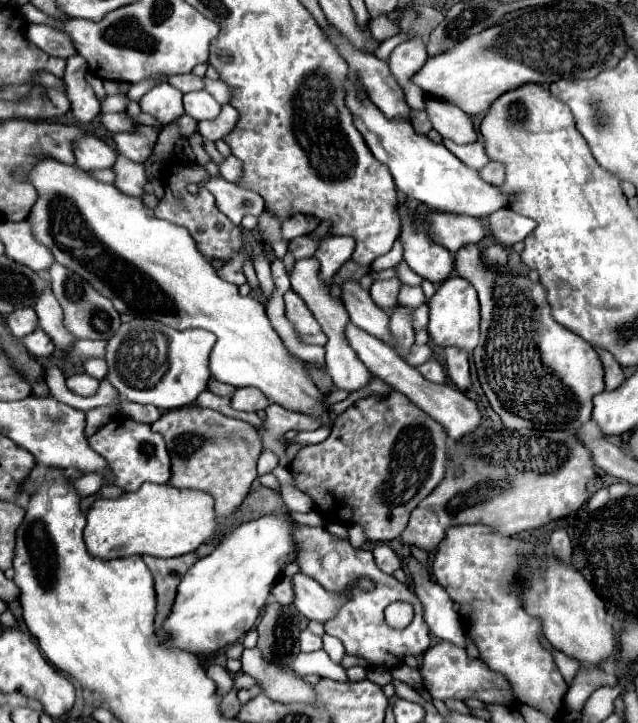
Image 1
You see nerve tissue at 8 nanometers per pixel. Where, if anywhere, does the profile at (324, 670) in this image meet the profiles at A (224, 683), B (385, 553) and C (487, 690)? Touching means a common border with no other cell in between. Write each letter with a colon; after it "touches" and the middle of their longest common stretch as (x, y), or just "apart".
A: apart
B: apart
C: apart

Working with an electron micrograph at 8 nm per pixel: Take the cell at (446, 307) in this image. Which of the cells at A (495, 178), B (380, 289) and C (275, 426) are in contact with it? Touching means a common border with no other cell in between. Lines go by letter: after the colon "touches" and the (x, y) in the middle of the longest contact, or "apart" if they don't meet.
A: apart
B: apart
C: apart

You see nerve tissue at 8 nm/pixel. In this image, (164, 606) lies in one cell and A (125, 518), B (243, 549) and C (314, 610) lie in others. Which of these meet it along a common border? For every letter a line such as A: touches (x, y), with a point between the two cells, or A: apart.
A: touches (168, 557)
B: touches (176, 592)
C: apart

